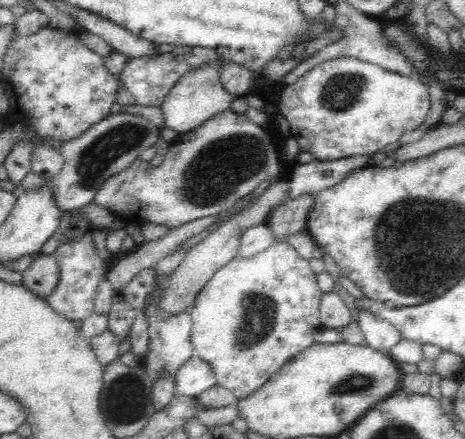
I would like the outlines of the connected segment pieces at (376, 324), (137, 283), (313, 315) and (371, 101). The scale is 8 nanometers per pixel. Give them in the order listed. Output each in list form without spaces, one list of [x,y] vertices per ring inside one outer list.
[[[356,306],[356,310],[358,310],[358,316],[356,316],[358,320],[355,322],[365,336],[366,346],[384,352],[400,342],[402,338],[399,330],[390,323],[377,318],[361,306]]]
[[[153,268],[140,270],[124,288],[115,291],[108,314],[107,330],[124,342],[130,335],[131,326],[145,306],[145,298],[153,283]]]
[[[272,245],[252,258],[234,258],[217,270],[196,294],[190,332],[194,354],[214,369],[217,384],[229,390],[236,402],[246,400],[296,354],[312,346],[314,335],[324,328],[319,314],[321,294],[309,260],[291,246]]]
[[[342,56],[342,58],[334,58],[332,60],[324,61],[314,68],[305,72],[302,76],[291,84],[284,86],[280,98],[279,107],[280,113],[288,120],[291,128],[291,136],[296,138],[299,143],[300,150],[304,152],[310,152],[314,154],[317,160],[332,161],[338,158],[348,158],[348,156],[358,156],[358,154],[368,154],[372,157],[376,157],[376,154],[382,150],[388,144],[394,144],[398,142],[406,132],[412,132],[412,130],[418,130],[426,118],[430,116],[430,95],[428,94],[429,85],[427,81],[422,80],[417,76],[404,76],[400,73],[386,70],[381,66],[372,64],[371,62],[361,61],[357,58],[350,58],[348,56]]]

